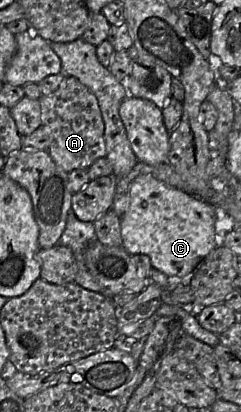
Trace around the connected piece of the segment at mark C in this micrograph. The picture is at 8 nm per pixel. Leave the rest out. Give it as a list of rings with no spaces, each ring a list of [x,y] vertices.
[[[139,175],[130,184],[127,208],[121,217],[122,247],[130,255],[149,256],[152,267],[169,277],[189,277],[205,257],[220,245],[220,233],[218,235],[216,231],[219,218],[218,210],[211,204],[170,187],[152,175]]]

